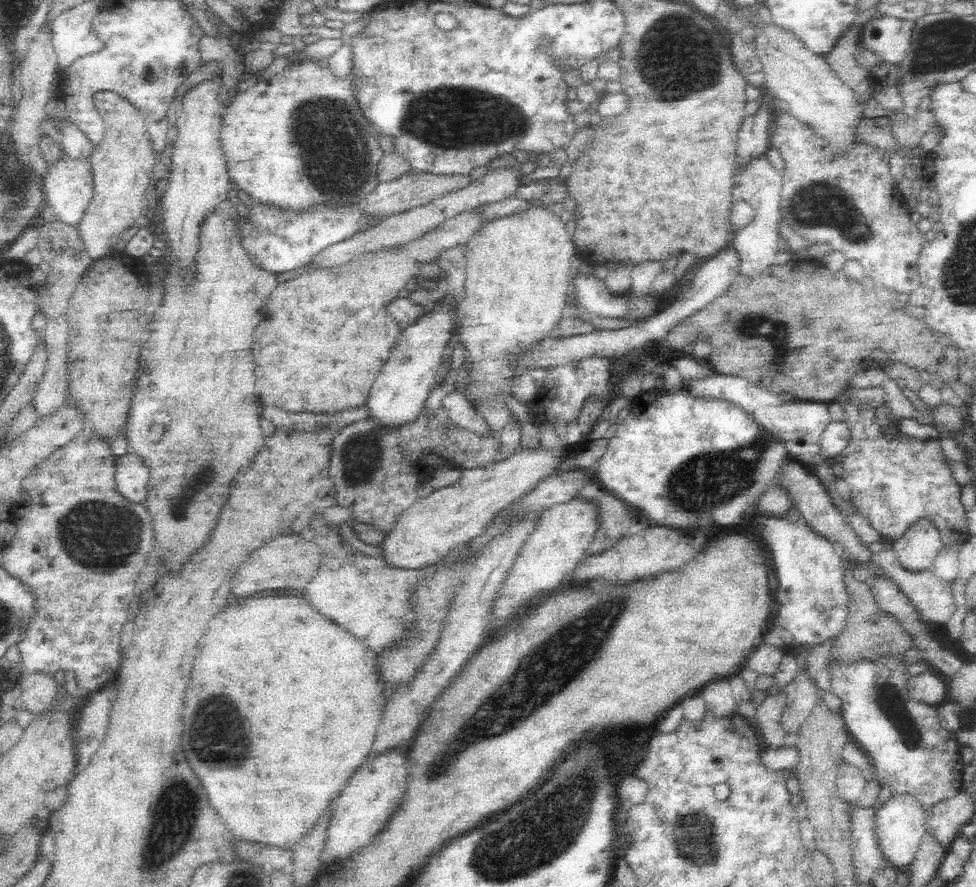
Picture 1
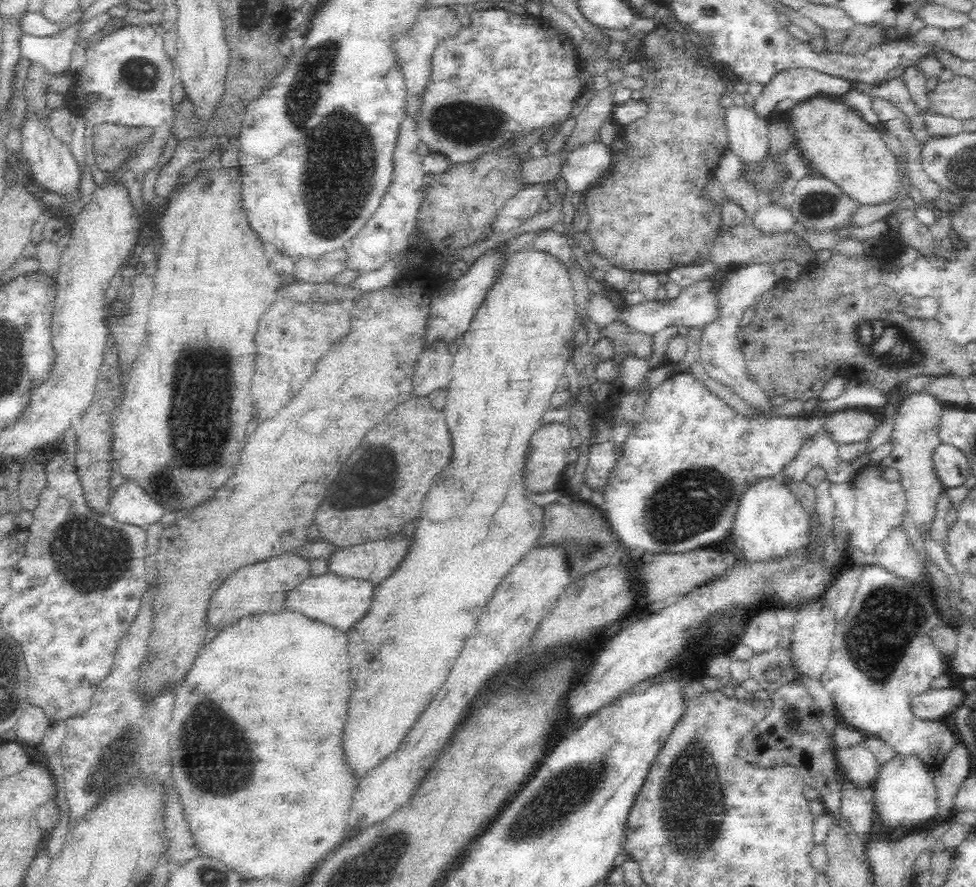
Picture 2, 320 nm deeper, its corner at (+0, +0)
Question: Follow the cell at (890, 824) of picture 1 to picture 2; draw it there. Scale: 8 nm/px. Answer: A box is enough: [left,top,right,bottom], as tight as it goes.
[870,756,937,837]

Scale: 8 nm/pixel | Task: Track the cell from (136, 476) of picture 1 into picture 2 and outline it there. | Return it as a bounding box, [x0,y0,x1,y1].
[106,478,165,529]

